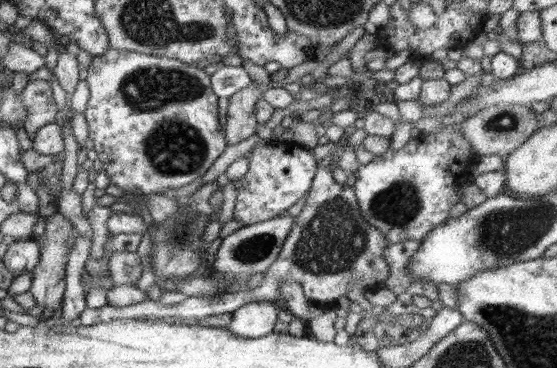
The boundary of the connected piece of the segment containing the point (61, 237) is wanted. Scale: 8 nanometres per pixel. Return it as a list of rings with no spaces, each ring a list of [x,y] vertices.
[[[57,212],[55,215],[49,216],[45,235],[40,237],[43,240],[43,246],[40,248],[39,262],[32,270],[29,292],[34,297],[36,306],[43,307],[46,314],[52,314],[62,304],[64,298],[66,287],[65,265],[67,265],[67,255],[69,254],[69,250],[66,248],[66,241],[71,234],[75,234],[72,225],[67,218]]]

